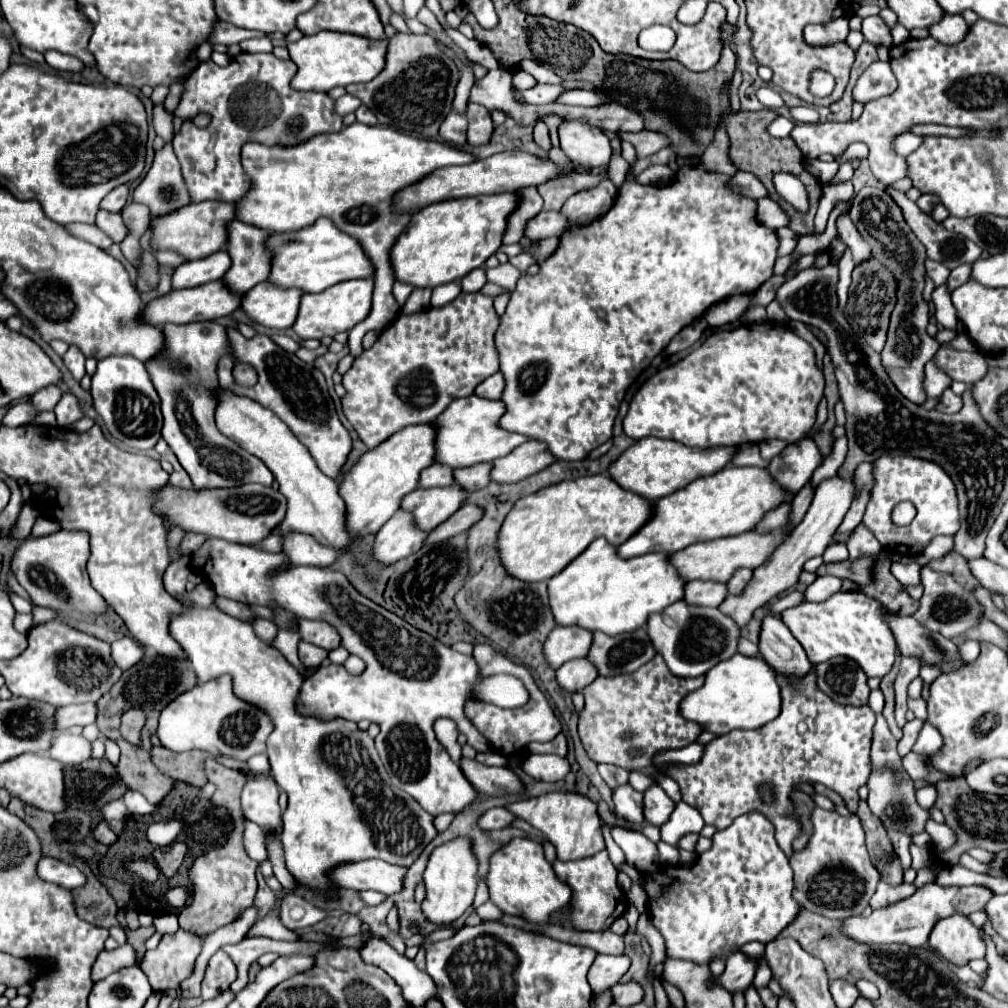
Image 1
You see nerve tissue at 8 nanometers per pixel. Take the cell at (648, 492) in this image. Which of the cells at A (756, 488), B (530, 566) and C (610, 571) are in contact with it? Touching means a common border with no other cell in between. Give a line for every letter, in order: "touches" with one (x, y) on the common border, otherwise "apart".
A: touches (690, 482)
B: touches (628, 490)
C: apart

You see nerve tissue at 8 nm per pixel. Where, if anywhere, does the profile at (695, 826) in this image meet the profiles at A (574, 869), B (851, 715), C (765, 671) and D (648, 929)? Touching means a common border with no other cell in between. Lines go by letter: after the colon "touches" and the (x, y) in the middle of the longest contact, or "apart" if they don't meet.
A: apart
B: touches (696, 810)
C: apart
D: apart

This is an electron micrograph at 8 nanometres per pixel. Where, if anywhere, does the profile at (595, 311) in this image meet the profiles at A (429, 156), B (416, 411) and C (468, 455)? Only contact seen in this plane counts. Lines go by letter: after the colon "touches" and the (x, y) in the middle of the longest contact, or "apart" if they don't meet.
A: apart
B: touches (495, 345)
C: touches (504, 428)

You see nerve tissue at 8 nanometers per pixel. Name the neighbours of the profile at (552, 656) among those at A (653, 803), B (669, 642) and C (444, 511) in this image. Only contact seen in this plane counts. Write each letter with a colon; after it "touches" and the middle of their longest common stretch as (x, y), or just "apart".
A: apart
B: apart
C: apart

